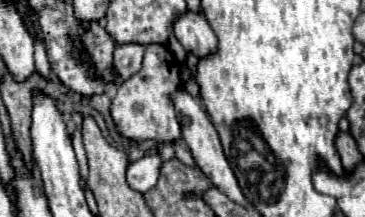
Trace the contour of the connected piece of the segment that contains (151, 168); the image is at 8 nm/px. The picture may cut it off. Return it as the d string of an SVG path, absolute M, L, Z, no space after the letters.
M158 153L146 155L140 161L130 163L126 169L128 185L140 193L146 193L148 189L156 185L158 175L160 175L160 165L162 165L162 159Z

